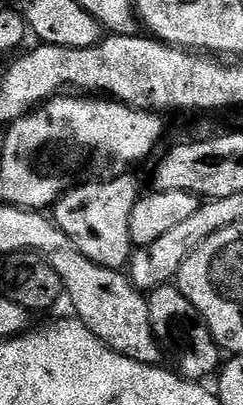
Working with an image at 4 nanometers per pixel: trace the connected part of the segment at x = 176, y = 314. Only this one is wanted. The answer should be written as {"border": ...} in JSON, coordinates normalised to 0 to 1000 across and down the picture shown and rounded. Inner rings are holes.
{"border":[[[733,704],[650,706],[605,726],[613,751],[613,790],[638,822],[638,842],[654,847],[667,872],[704,881],[700,901],[757,933],[852,938],[909,904],[909,857],[835,798],[831,780],[794,760],[794,751],[737,716]]]}

